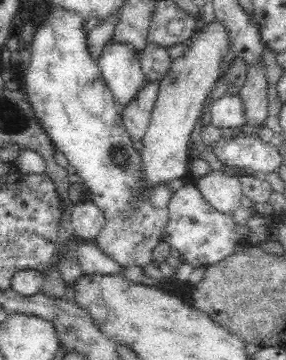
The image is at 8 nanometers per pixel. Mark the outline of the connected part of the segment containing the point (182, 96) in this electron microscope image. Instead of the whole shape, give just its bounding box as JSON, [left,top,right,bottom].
[140,19,230,185]

